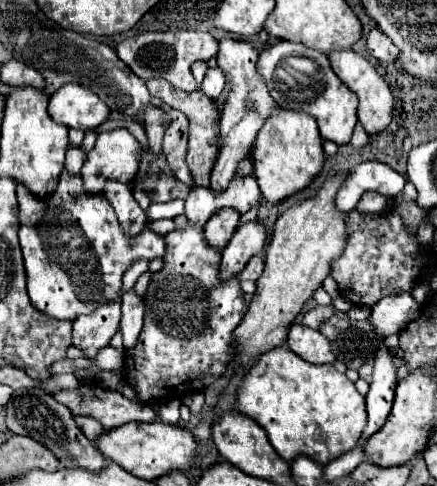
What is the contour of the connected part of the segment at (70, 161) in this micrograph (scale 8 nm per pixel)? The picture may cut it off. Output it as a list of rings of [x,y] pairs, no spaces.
[[[70,148],[66,152],[66,166],[70,166],[70,170],[80,170],[82,158],[86,158],[86,154],[80,148]]]

